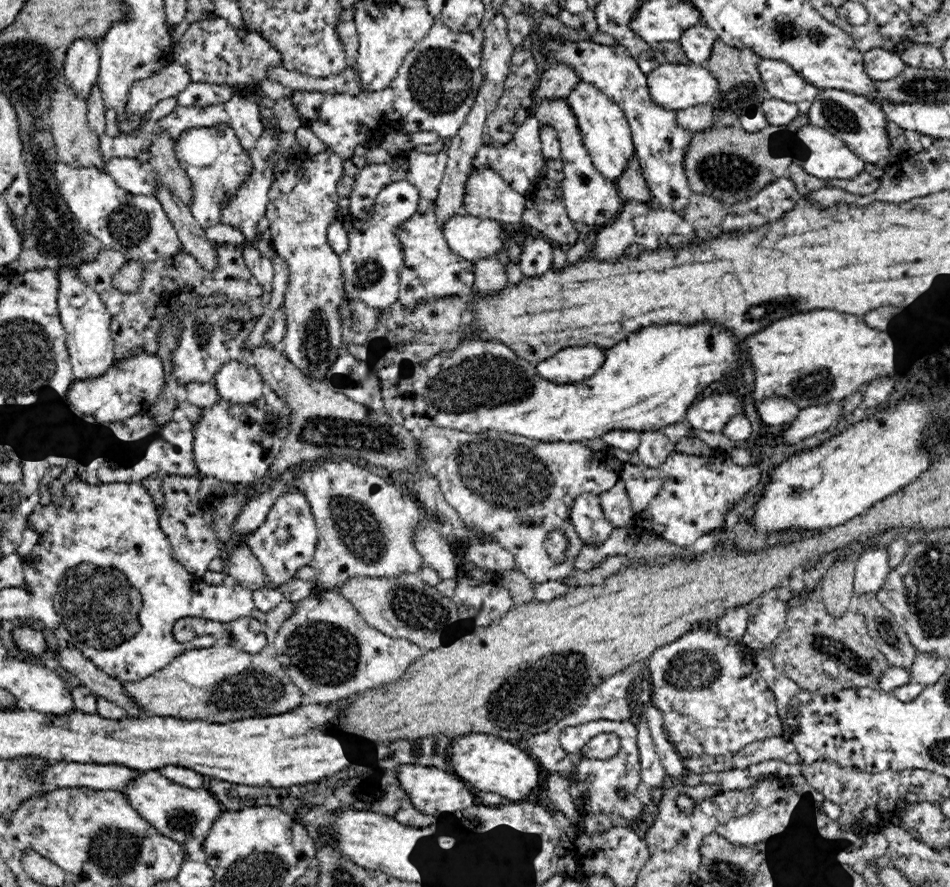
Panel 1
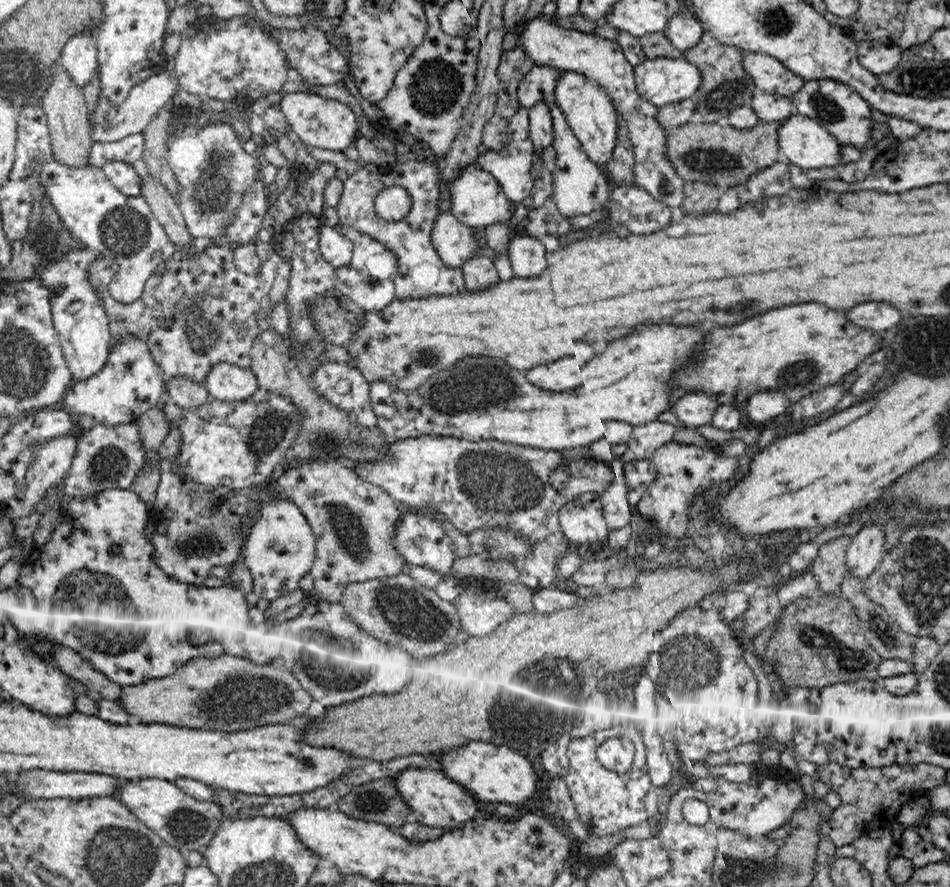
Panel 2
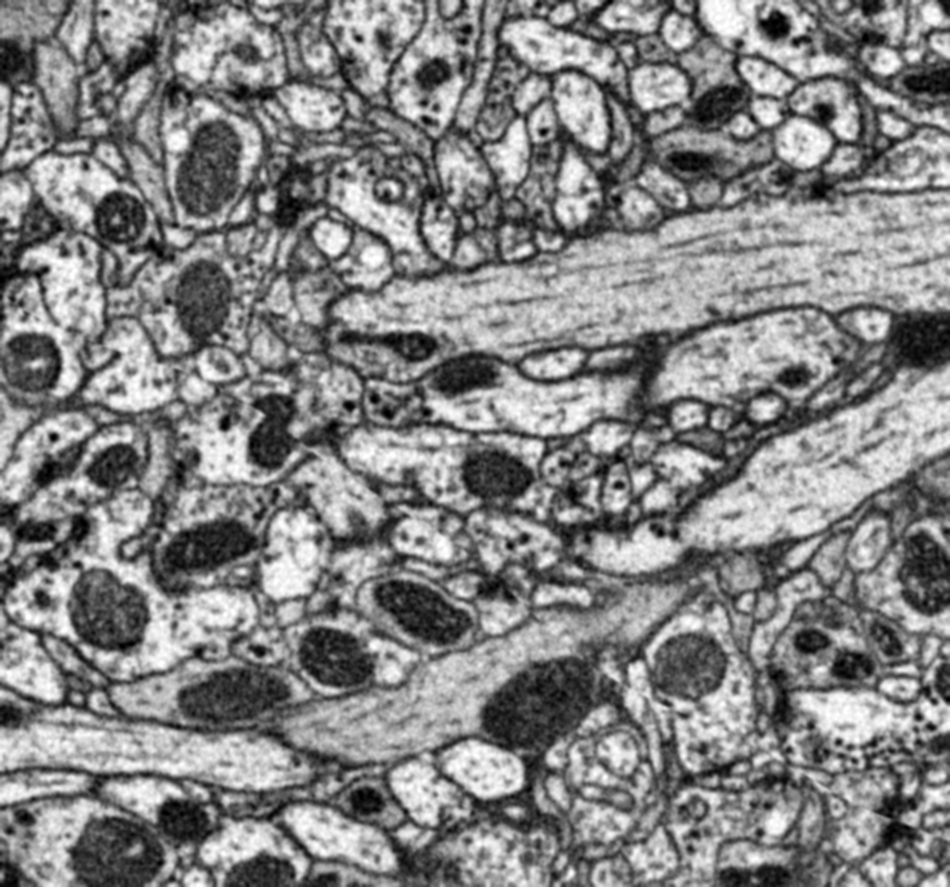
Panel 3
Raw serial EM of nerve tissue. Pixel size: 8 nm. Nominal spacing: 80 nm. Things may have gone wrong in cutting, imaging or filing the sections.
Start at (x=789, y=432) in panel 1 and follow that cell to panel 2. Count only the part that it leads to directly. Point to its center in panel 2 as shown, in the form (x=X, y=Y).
(x=826, y=399)

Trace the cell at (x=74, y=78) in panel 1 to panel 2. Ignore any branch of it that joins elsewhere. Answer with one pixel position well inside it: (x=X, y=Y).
(x=79, y=56)

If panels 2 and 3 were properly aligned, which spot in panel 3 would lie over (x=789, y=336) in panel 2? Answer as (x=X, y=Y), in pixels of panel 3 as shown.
(x=789, y=339)

